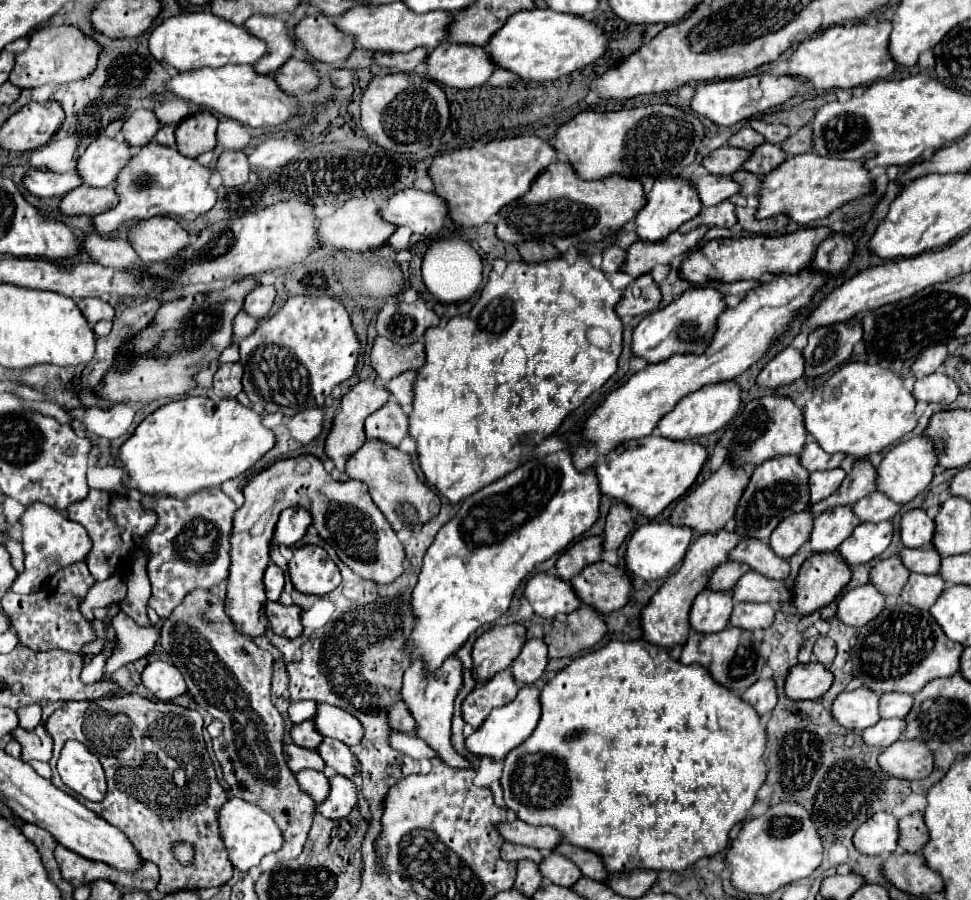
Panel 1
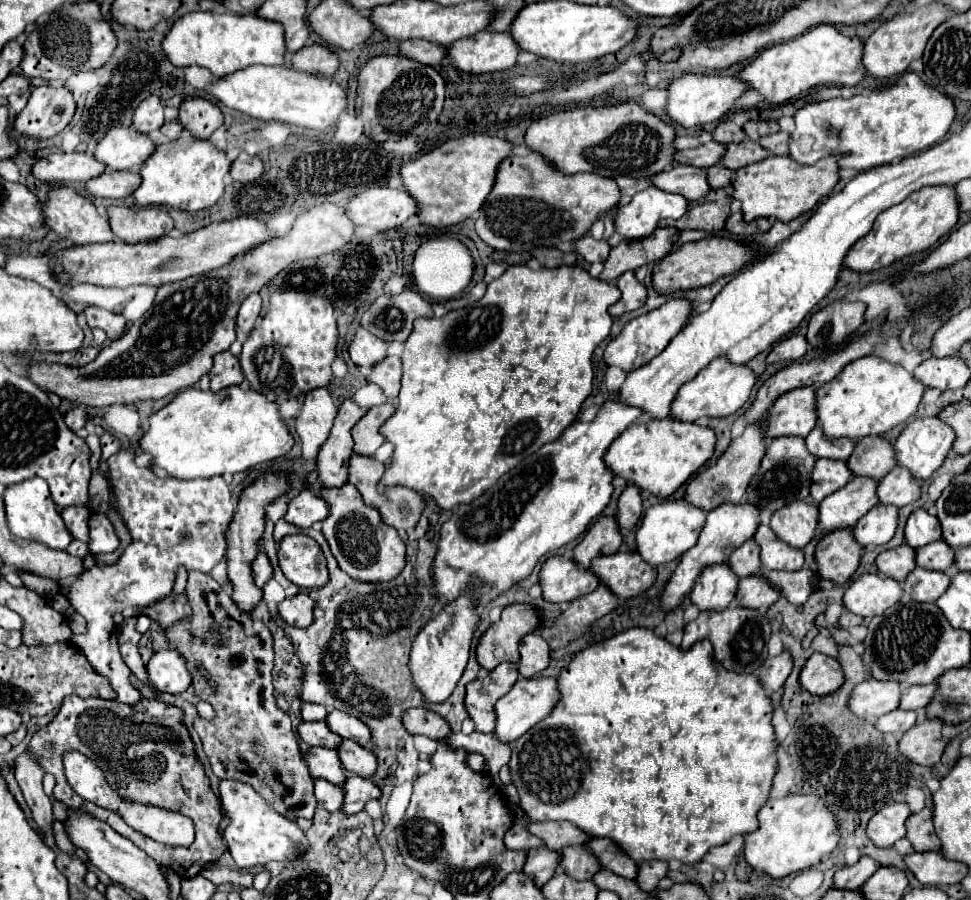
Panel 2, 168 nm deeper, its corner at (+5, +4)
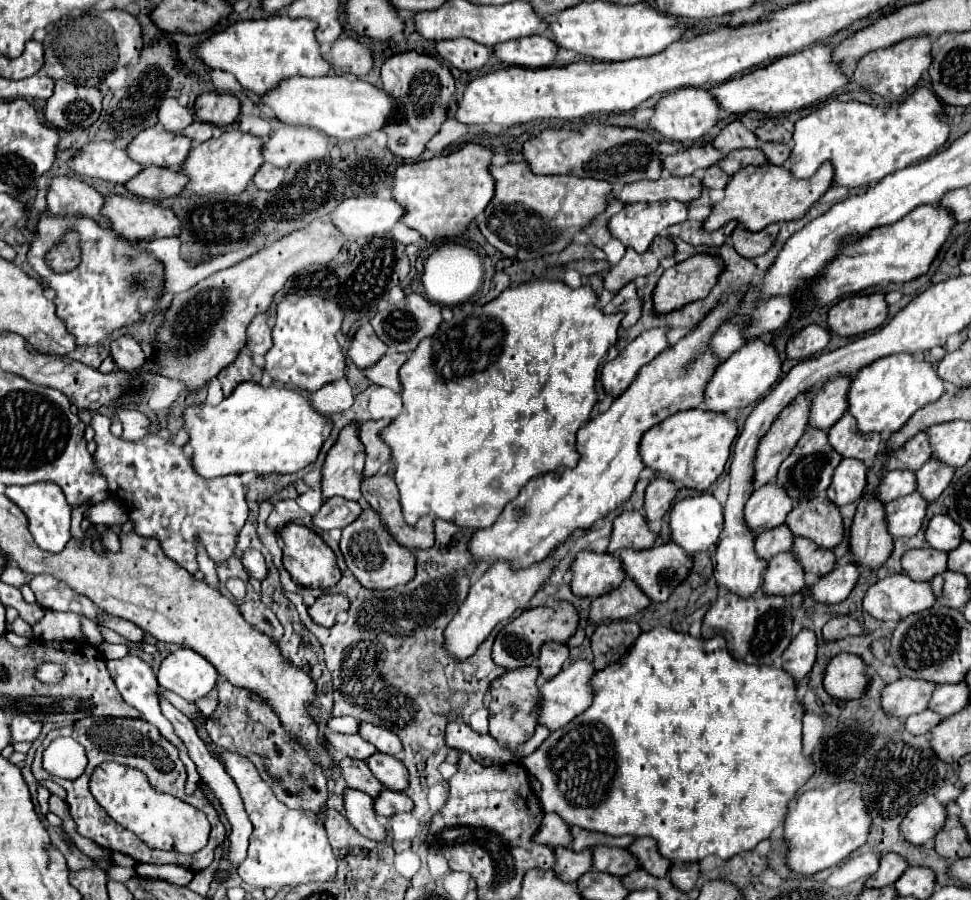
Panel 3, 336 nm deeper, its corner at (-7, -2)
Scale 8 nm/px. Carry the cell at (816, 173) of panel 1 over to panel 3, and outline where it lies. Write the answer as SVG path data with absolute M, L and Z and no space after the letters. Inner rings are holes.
M829 162L821 164L821 168L807 180L797 180L791 176L791 172L783 166L747 166L745 170L739 170L725 186L725 198L711 206L709 216L703 222L705 230L717 230L729 220L741 222L747 230L757 232L773 222L789 222L801 218L819 198L827 192L827 188L833 184L833 168Z

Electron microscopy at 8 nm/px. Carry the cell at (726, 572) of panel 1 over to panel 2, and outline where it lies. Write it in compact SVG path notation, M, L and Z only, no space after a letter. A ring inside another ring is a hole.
M753 540L741 544L727 560L727 566L737 574L737 578L745 578L749 574L757 574L761 568L759 562L759 546Z

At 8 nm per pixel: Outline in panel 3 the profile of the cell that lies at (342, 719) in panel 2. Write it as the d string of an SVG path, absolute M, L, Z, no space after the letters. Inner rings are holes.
M363 722L361 728L359 728L359 734L383 754L401 756L401 752L403 752L403 744L401 744L399 736L389 732L389 730L383 730L381 726L373 726L373 724L365 724Z

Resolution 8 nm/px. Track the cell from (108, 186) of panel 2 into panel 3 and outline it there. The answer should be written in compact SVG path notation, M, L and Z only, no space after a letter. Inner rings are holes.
M147 166L143 172L139 172L133 180L127 182L129 192L137 194L145 200L163 200L169 196L179 196L185 188L185 174L173 170L173 168L161 168L161 166Z

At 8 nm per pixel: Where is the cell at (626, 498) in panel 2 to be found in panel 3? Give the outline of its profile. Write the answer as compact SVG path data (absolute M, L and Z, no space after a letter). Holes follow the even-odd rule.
M655 478L645 492L645 518L649 522L663 518L677 496L677 486L669 478Z

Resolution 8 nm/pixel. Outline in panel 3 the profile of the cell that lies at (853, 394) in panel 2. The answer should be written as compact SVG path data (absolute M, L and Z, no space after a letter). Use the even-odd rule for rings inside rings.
M893 354L861 368L853 378L849 390L849 414L857 418L857 426L863 434L897 432L919 408L939 400L943 392L943 380L927 360L917 360L911 354Z

